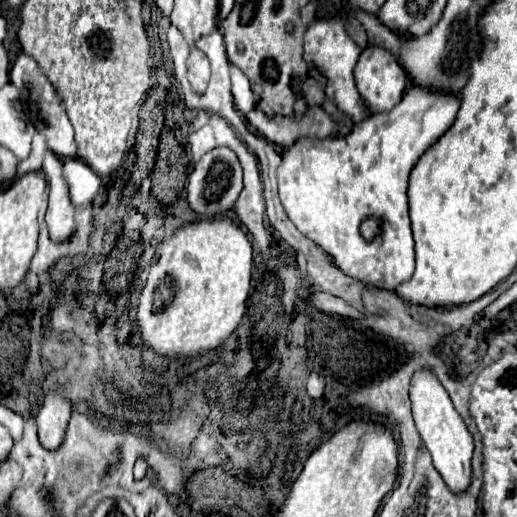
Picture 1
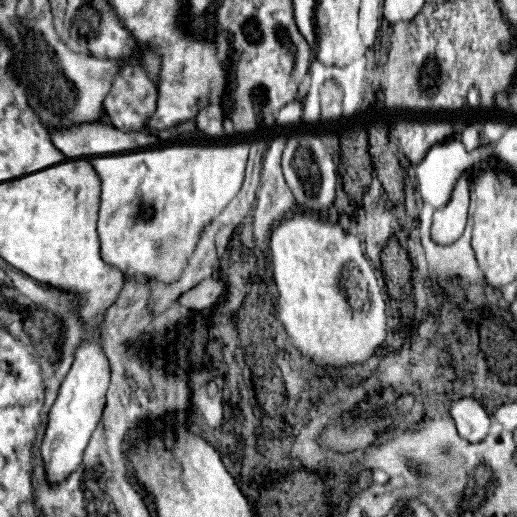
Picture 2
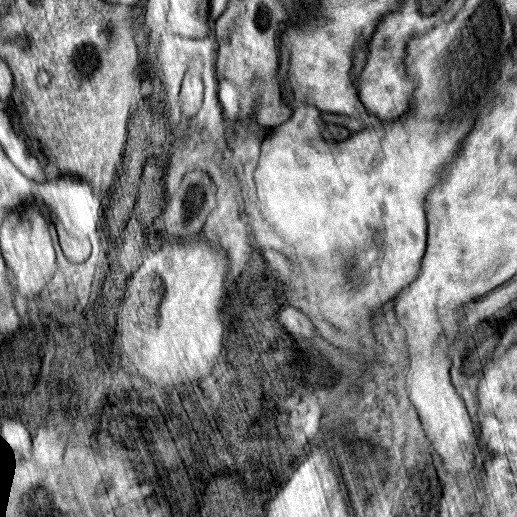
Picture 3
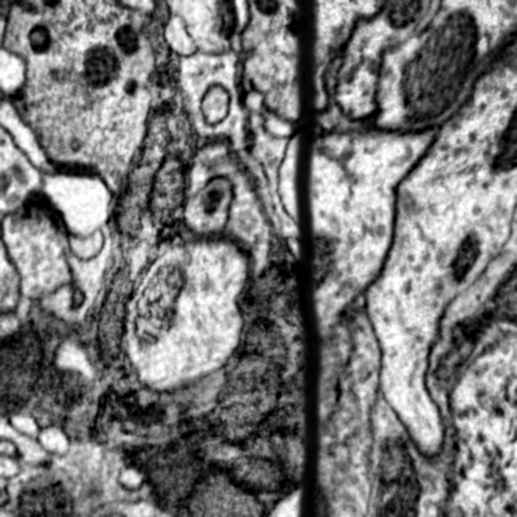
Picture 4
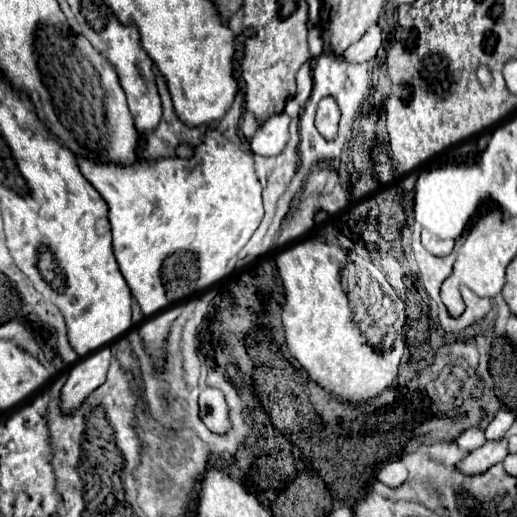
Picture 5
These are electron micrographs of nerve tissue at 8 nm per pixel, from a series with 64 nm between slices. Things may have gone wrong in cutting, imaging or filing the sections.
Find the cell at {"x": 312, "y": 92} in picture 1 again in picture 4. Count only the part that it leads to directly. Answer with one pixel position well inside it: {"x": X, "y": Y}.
{"x": 326, "y": 204}

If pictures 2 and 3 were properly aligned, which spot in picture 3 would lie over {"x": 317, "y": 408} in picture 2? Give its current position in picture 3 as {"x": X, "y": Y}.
{"x": 203, "y": 414}

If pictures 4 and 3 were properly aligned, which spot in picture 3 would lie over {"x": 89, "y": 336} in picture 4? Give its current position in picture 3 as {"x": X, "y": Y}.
{"x": 83, "y": 340}

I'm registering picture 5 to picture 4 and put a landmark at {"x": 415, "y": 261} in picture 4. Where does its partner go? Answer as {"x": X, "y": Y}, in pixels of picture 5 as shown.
{"x": 93, "y": 272}

